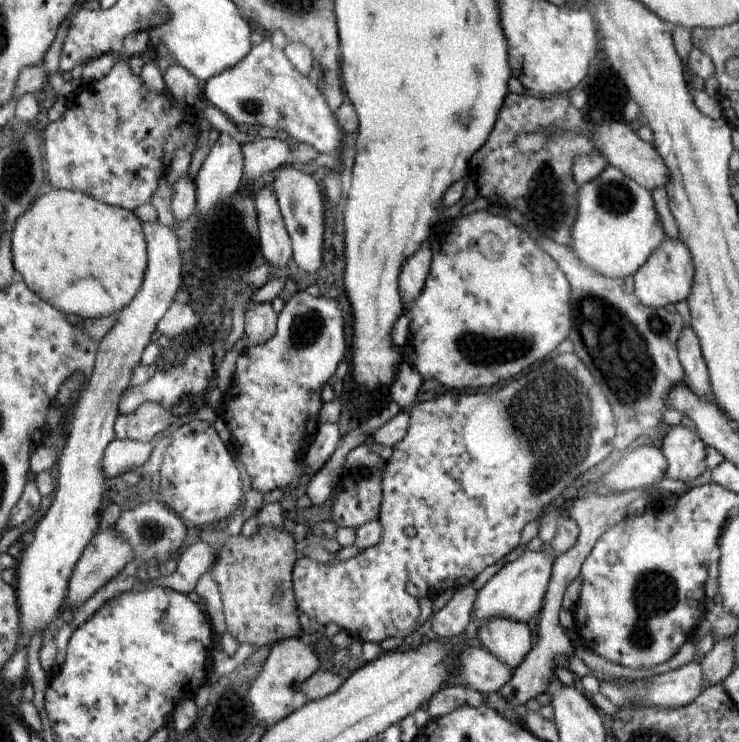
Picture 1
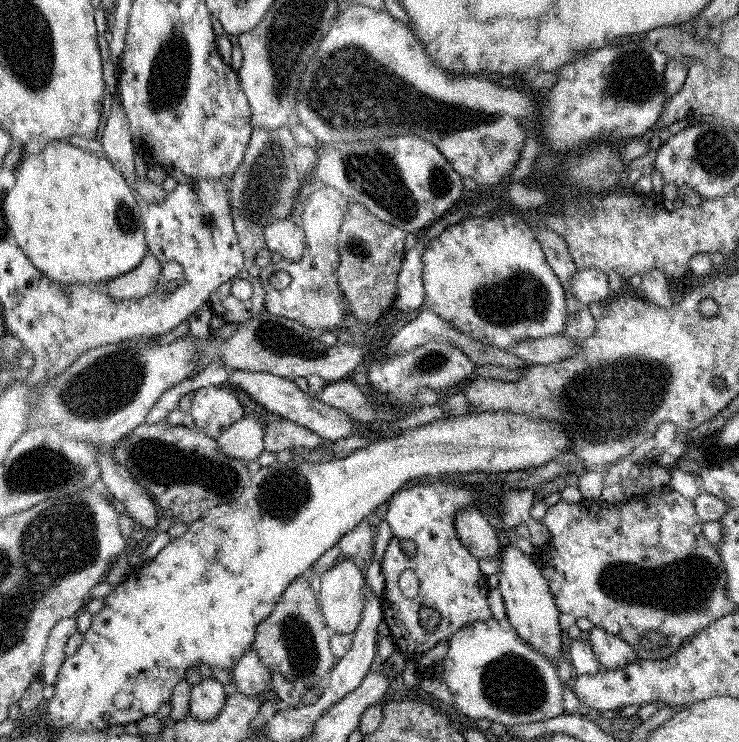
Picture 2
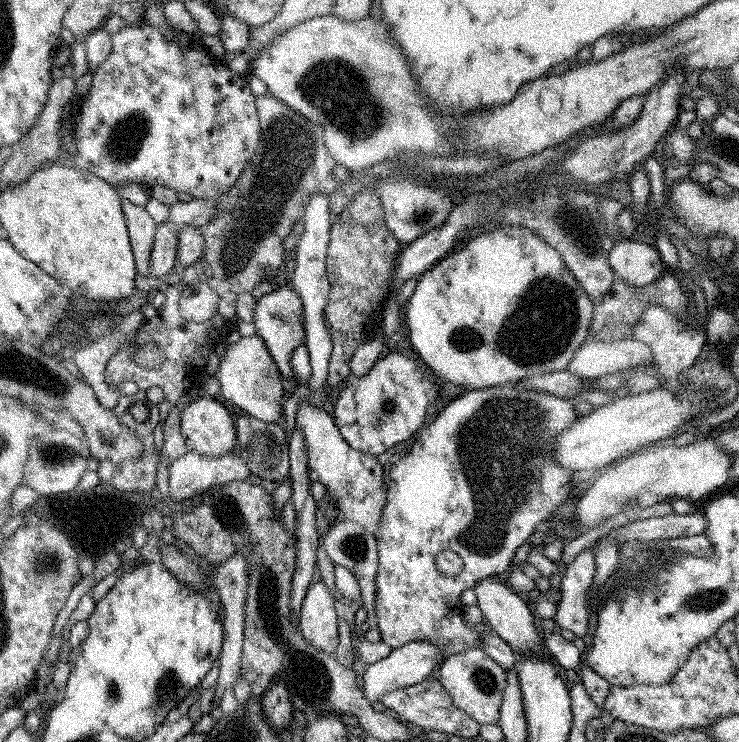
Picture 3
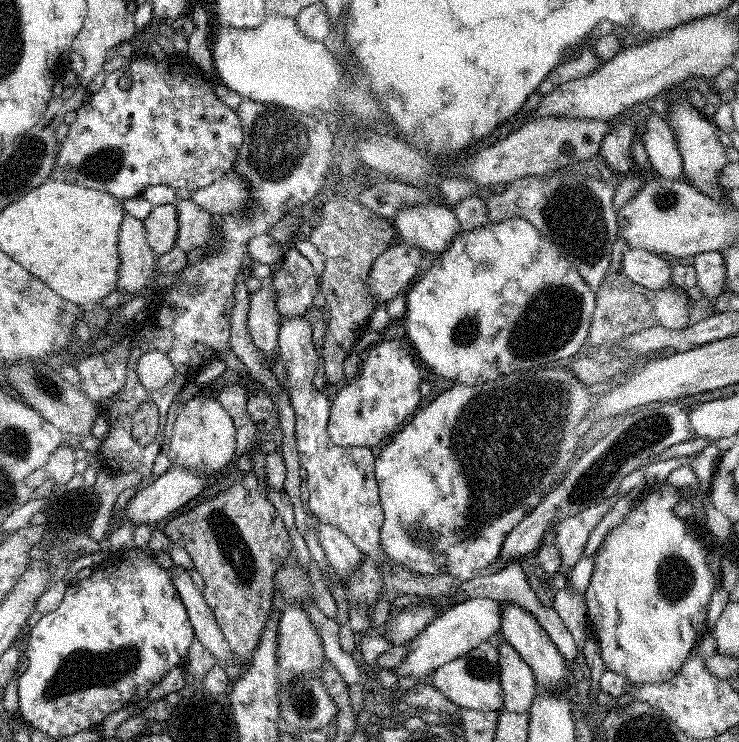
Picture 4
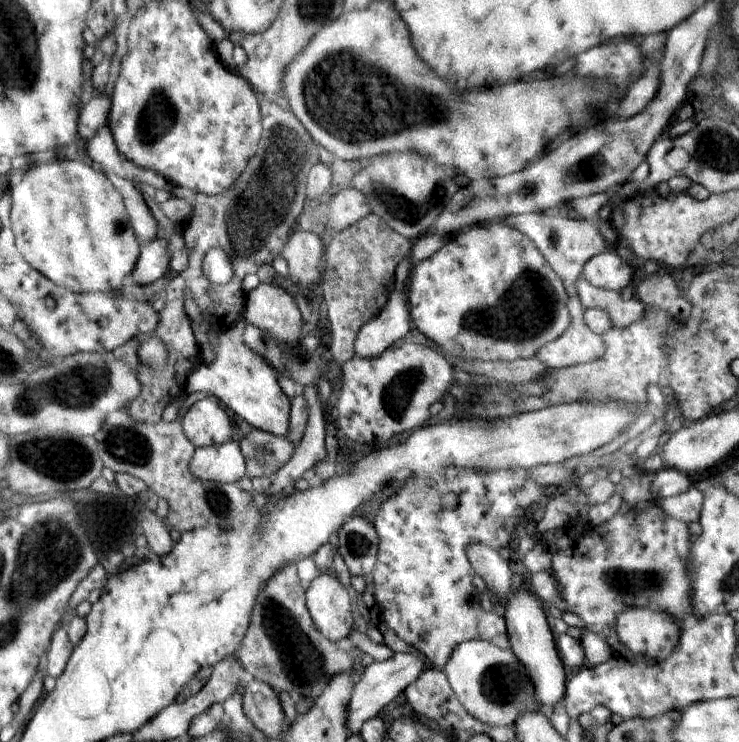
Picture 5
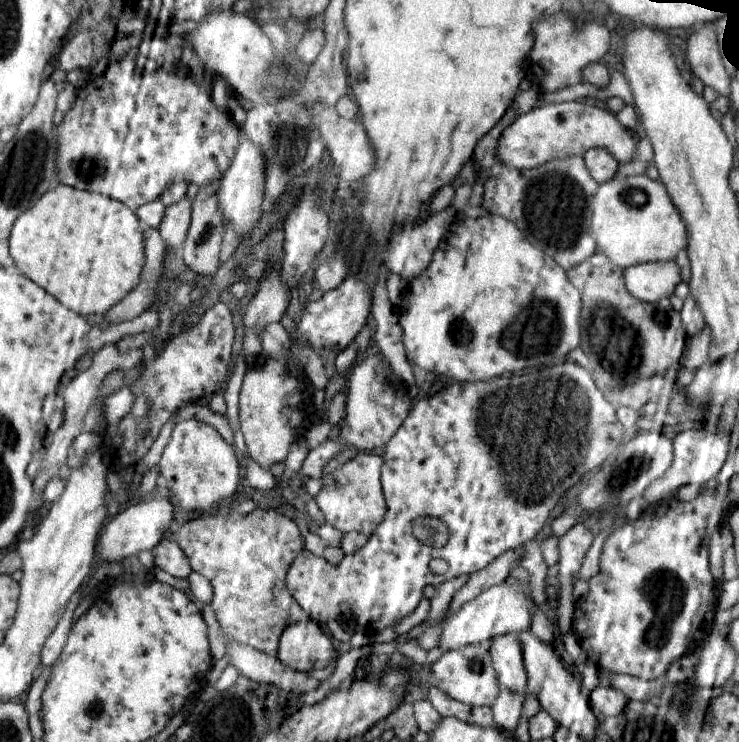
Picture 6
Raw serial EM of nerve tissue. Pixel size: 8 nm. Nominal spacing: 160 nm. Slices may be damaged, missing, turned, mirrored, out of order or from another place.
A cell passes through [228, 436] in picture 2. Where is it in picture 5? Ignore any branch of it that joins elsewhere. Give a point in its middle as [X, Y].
[225, 463]

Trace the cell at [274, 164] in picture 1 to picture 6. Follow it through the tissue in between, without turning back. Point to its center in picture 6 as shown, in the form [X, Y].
[242, 188]

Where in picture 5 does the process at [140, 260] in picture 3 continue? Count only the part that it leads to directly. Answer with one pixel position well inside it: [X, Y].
[147, 228]

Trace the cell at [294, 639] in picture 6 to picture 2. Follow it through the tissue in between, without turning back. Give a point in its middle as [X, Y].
[343, 588]

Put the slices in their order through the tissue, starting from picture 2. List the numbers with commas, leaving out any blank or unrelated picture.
2, 5, 3, 4, 6, 1

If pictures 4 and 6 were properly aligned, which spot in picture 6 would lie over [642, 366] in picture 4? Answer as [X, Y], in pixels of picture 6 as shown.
[639, 385]

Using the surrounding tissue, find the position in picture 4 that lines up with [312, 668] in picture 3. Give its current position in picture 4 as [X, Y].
[298, 677]

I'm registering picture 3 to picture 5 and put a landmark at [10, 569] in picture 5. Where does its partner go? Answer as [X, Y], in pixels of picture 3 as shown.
[20, 570]

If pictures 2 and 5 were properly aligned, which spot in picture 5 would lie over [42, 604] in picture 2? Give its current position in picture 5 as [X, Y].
[56, 594]

